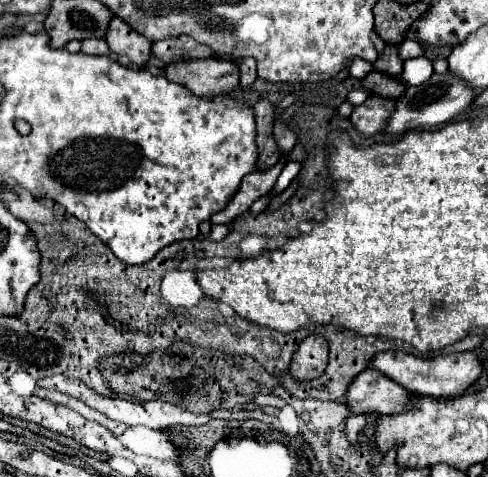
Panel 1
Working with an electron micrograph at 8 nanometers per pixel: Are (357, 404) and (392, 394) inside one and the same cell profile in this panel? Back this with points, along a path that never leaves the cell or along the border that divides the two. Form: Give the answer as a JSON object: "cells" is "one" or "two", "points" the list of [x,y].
{"cells":"one","points":[[359,404]]}

